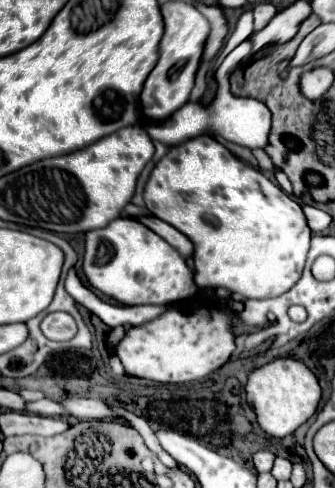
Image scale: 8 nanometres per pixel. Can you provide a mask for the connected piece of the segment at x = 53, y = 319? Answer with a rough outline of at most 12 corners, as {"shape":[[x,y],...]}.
{"shape":[[50,312],[42,332],[50,340],[76,336],[76,322],[68,312]]}

